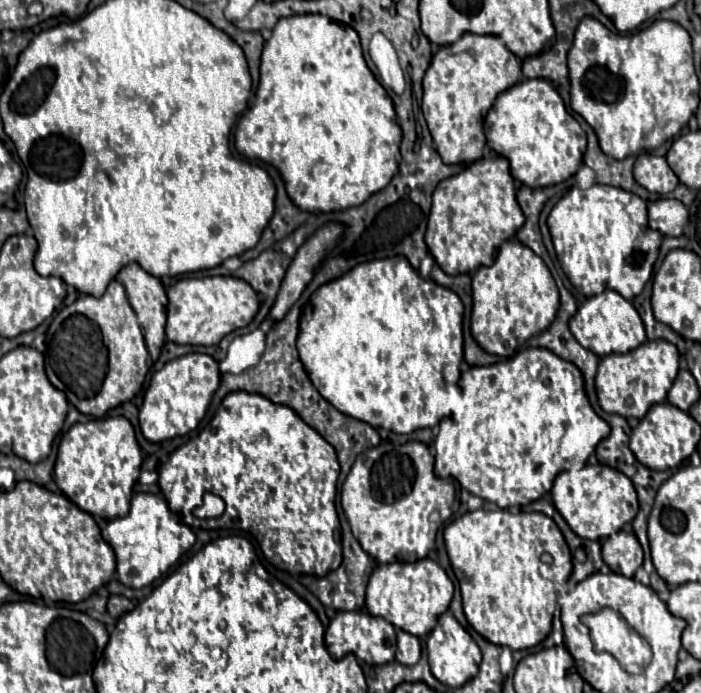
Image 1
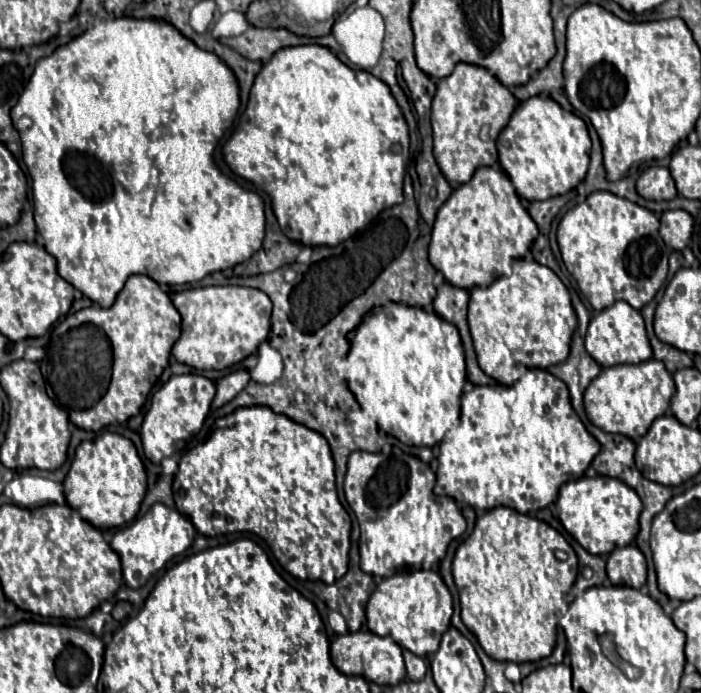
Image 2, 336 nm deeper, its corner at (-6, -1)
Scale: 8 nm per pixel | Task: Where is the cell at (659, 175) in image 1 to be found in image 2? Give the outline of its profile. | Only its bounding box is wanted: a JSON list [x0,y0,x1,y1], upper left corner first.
[636,167,676,201]

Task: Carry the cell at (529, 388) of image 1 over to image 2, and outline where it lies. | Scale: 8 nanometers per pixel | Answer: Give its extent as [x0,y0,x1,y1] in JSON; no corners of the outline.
[436,369,600,513]

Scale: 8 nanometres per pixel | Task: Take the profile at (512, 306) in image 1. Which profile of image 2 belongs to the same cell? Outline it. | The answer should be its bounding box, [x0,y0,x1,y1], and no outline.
[468,259,576,385]

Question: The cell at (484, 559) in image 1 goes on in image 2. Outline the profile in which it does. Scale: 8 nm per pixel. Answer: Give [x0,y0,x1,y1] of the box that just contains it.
[452,507,578,663]

